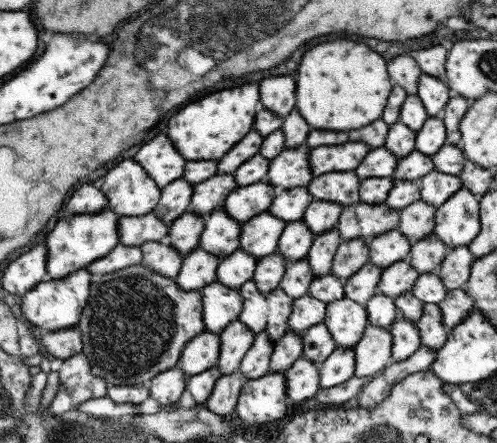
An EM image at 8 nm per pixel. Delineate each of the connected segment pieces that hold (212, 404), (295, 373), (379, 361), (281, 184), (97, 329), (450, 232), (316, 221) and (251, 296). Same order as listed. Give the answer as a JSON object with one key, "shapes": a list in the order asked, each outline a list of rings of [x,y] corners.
{"shapes":[[[[235,370],[231,374],[220,375],[203,405],[216,416],[228,418],[233,412],[245,376]]],[[[302,355],[283,373],[285,376],[285,394],[290,403],[310,401],[319,388],[318,365],[303,358]]],[[[367,324],[361,338],[353,348],[355,364],[353,376],[373,377],[392,362],[390,356],[392,338],[389,327],[377,328]]],[[[305,144],[295,149],[284,149],[269,160],[264,181],[278,190],[307,187],[312,180],[308,168],[309,149]]],[[[135,264],[133,266],[128,266],[122,268],[122,270],[117,270],[116,272],[111,272],[105,275],[91,275],[90,276],[90,294],[87,295],[87,302],[81,311],[80,318],[78,319],[78,328],[81,332],[81,342],[82,342],[82,353],[85,354],[87,362],[89,362],[89,370],[93,376],[97,378],[101,377],[101,380],[105,382],[106,385],[117,384],[117,386],[133,386],[133,384],[146,384],[155,374],[169,370],[173,366],[177,366],[179,355],[183,350],[185,343],[189,342],[191,338],[197,336],[199,333],[203,332],[204,324],[201,318],[201,294],[199,291],[189,291],[183,292],[176,288],[173,279],[164,278],[162,275],[154,274],[151,270],[147,270],[143,264]]],[[[461,187],[434,210],[433,234],[446,246],[467,246],[479,232],[478,202]]],[[[313,200],[304,211],[301,221],[314,236],[334,228],[342,207],[330,201]]],[[[252,280],[245,282],[237,290],[243,298],[238,320],[256,335],[263,331],[266,325],[267,302],[265,294],[254,288]]]]}

